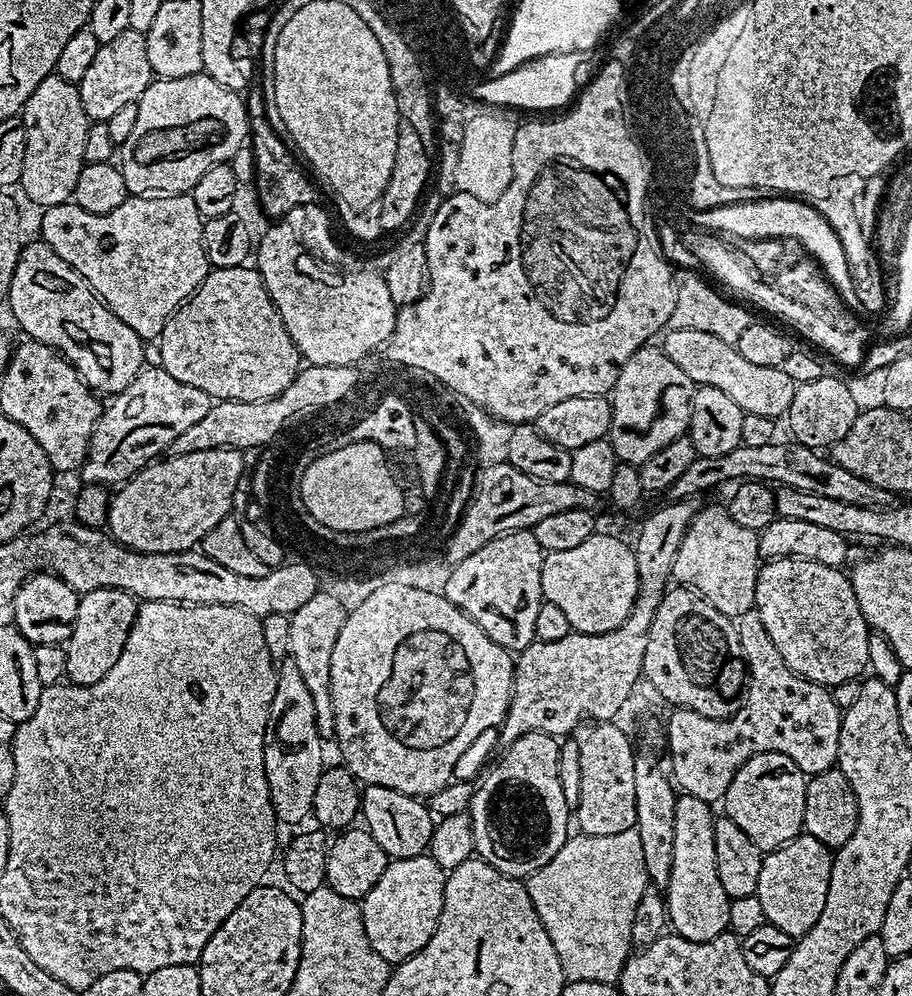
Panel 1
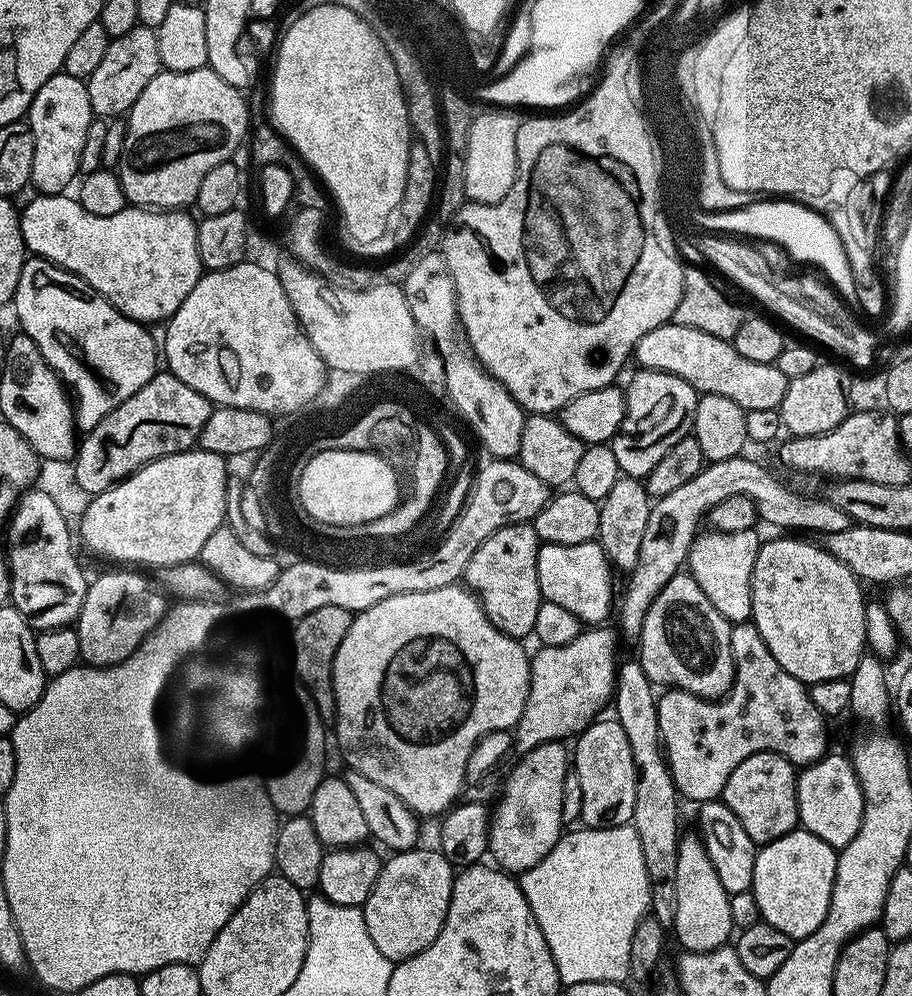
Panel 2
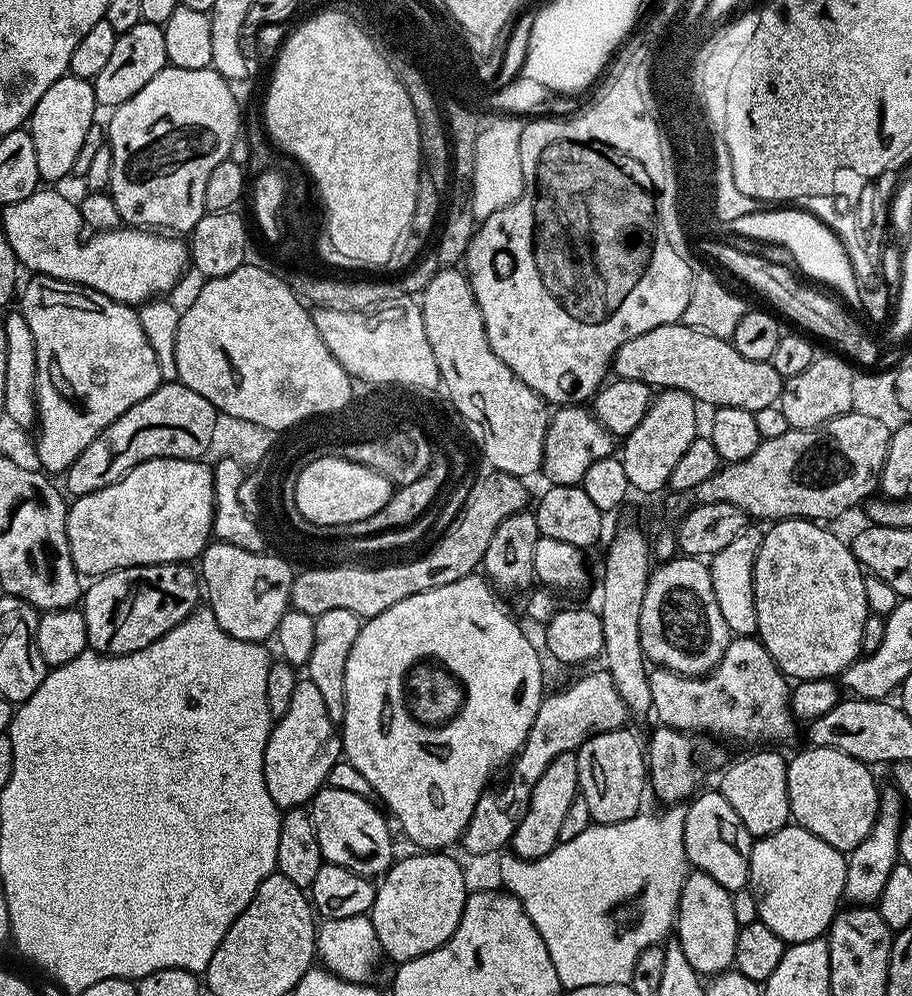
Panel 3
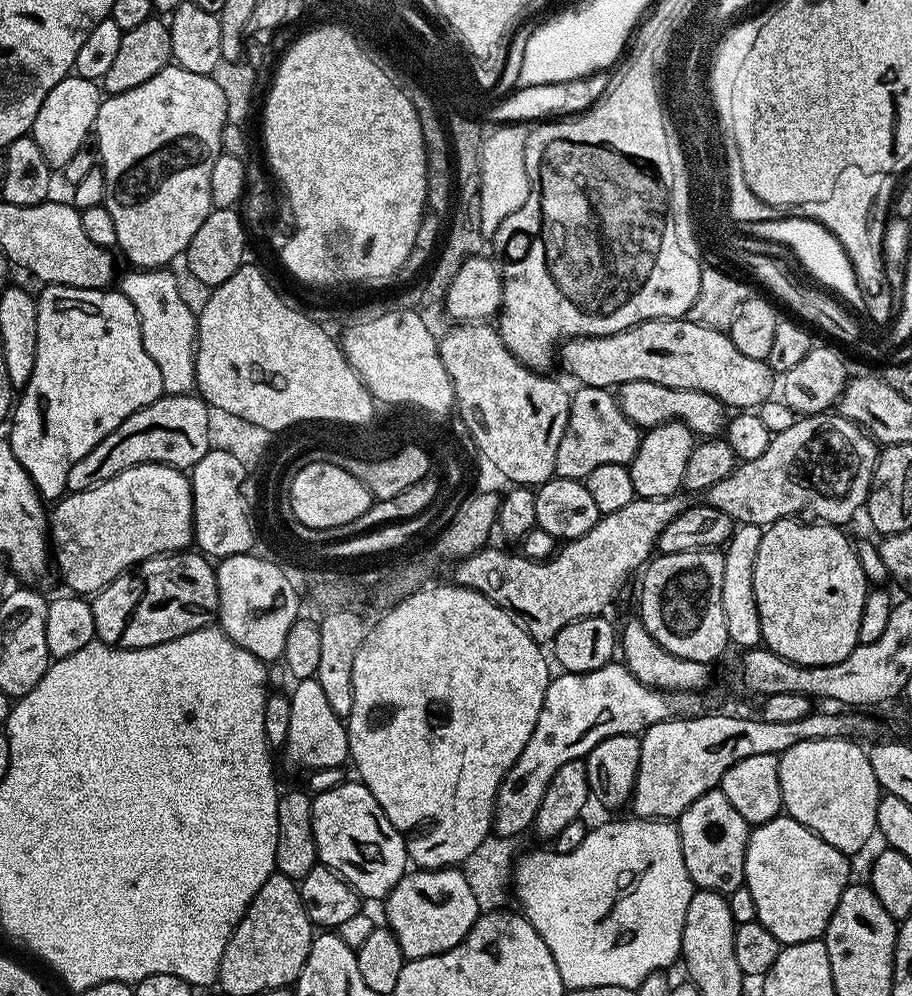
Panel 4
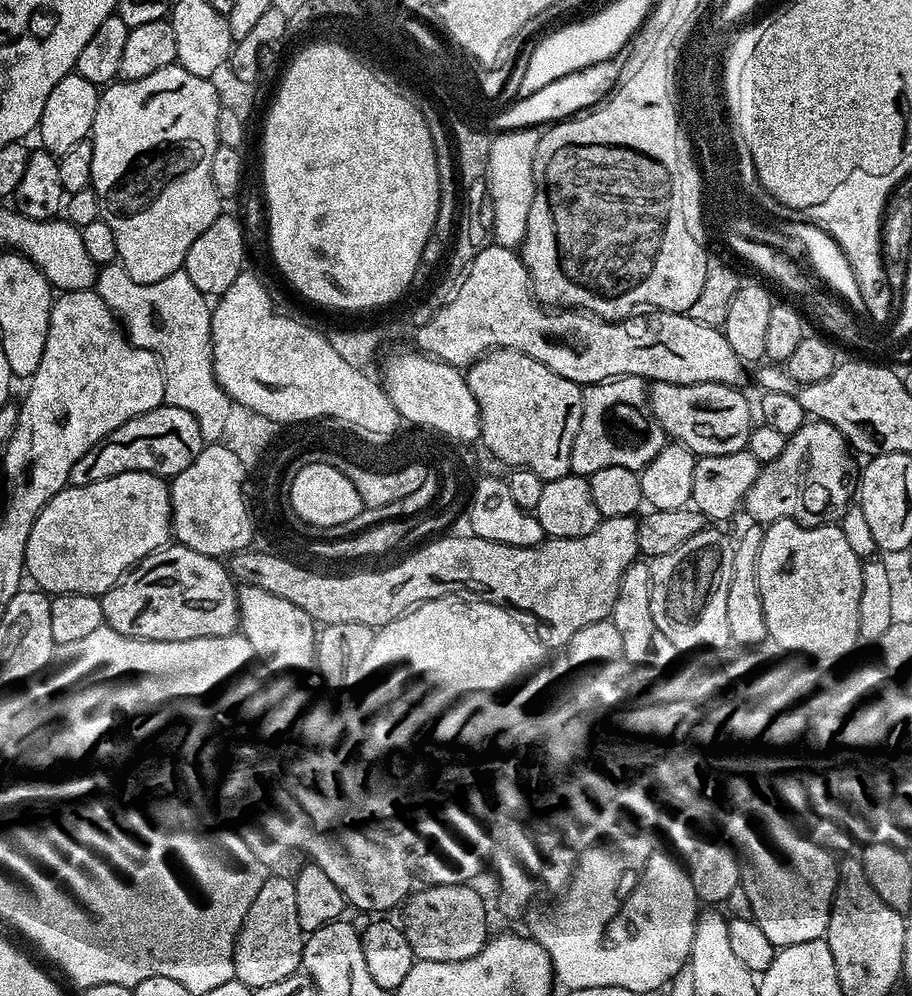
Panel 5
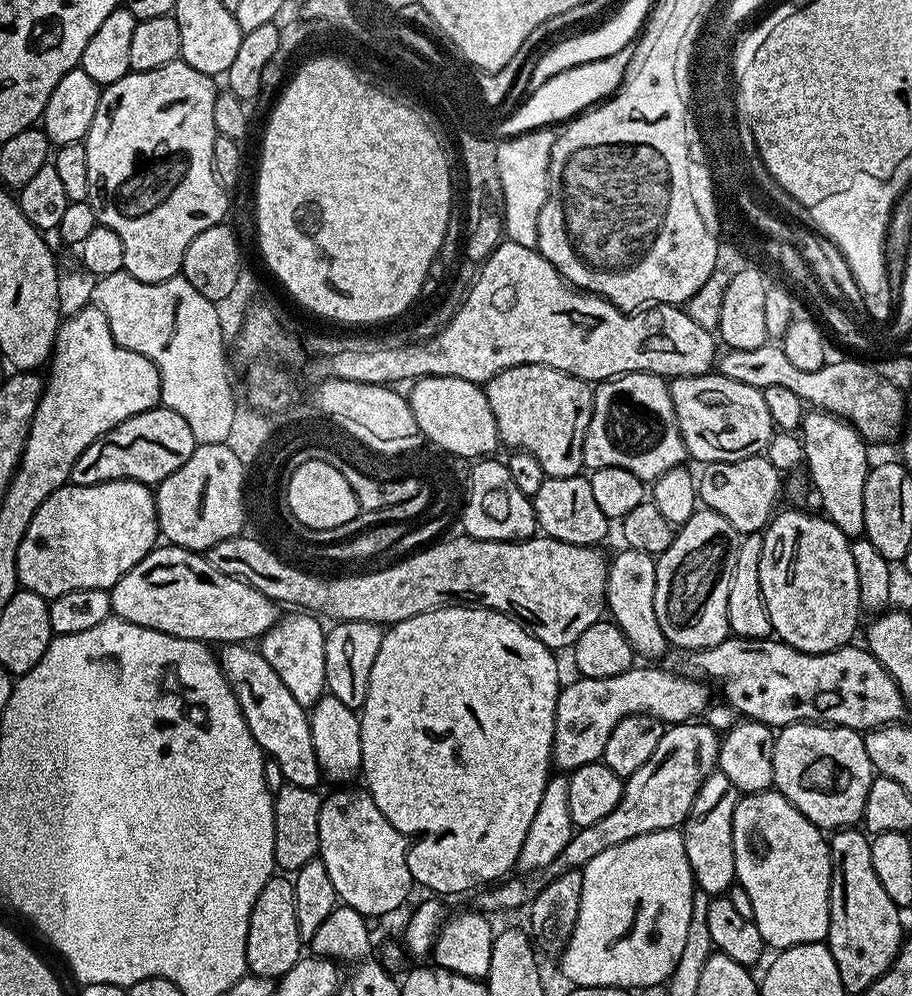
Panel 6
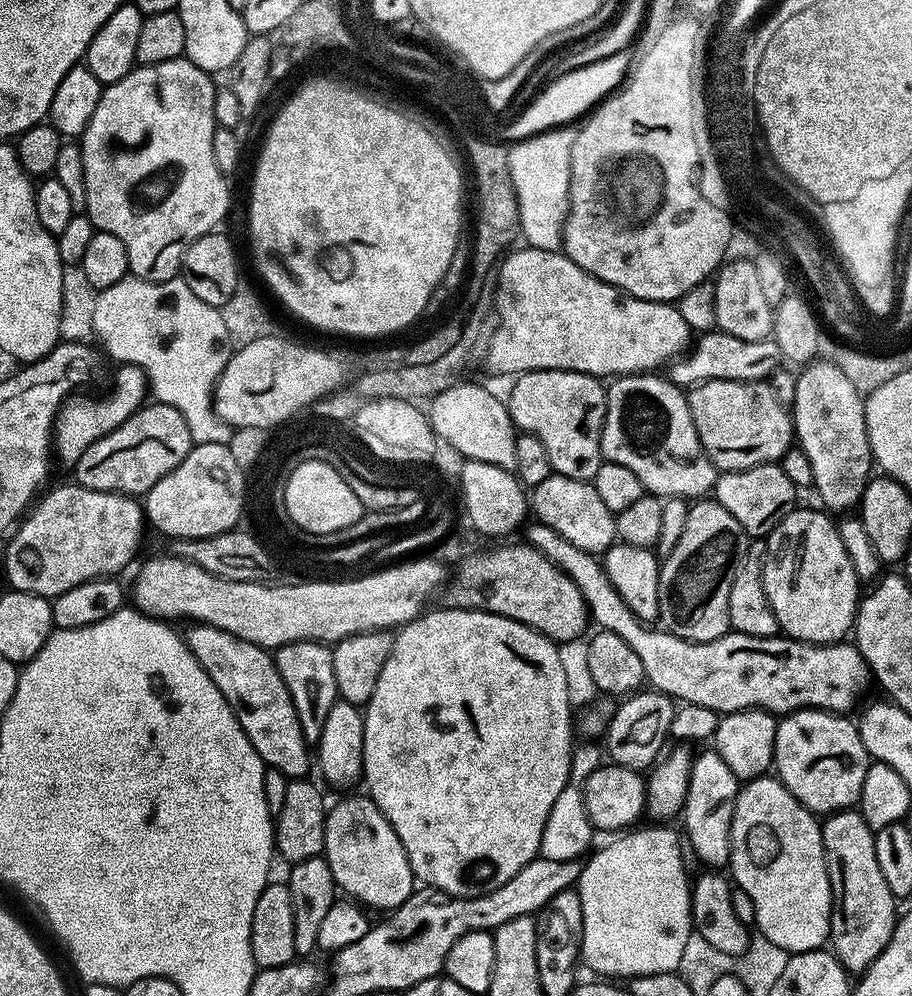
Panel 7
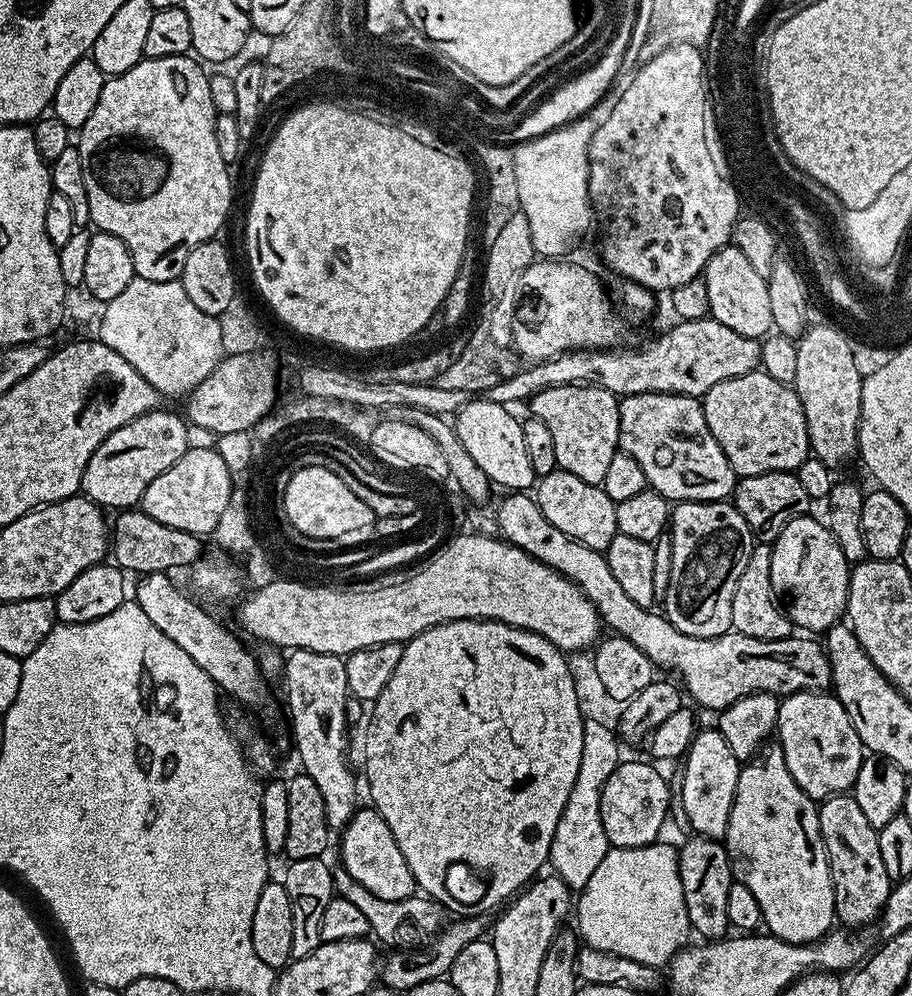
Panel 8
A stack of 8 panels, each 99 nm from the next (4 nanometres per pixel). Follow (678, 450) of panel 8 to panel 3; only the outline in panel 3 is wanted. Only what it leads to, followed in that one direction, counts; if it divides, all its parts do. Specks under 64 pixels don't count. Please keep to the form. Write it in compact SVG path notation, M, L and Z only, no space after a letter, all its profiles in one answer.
M579 404L557 407L548 418L548 429L540 463L542 476L548 479L549 485L579 485L583 481L586 470L590 470L594 462L613 455L612 443L614 443L612 433L604 429L602 422L598 422L598 418L593 416L587 407Z

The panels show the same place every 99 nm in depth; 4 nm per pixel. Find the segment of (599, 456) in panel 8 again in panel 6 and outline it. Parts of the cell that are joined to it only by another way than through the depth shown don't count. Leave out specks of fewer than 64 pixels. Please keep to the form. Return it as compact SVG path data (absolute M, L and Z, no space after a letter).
M519 364L510 370L502 370L483 385L490 410L496 419L501 445L518 452L529 452L538 458L545 477L570 478L581 475L584 468L584 439L592 417L593 385L587 380L554 370L545 364Z

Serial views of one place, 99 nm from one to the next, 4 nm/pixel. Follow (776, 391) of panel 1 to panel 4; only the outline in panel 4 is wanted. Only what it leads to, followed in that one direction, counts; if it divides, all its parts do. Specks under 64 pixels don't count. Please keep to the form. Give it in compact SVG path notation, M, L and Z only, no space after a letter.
M687 318L678 320L647 320L633 328L622 330L613 336L582 336L565 340L558 352L561 364L581 385L589 388L615 389L617 386L635 380L658 382L662 386L705 392L723 402L728 410L756 410L762 402L773 399L778 388L777 373L772 371L767 360L750 358L734 346L726 332L698 326Z

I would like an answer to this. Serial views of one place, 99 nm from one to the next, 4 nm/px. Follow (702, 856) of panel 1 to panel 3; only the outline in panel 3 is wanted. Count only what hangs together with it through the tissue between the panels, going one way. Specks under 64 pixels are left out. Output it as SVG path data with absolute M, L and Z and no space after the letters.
M689 871L680 891L680 901L676 907L675 939L682 946L682 954L690 961L690 966L701 977L711 978L718 972L729 971L736 959L736 939L742 925L735 921L732 893L721 884L714 882L710 874Z

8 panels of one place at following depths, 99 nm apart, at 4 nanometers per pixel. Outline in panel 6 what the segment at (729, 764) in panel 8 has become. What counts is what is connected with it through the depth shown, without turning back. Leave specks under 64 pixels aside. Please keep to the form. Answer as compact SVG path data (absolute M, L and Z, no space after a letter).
M718 770L712 772L697 792L688 817L684 820L682 831L686 858L690 862L692 879L699 891L707 892L715 898L727 893L737 883L736 863L734 862L734 810L742 793Z

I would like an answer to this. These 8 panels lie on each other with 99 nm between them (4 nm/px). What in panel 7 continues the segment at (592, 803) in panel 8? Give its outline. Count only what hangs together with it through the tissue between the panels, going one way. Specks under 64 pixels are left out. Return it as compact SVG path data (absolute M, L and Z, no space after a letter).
M588 743L592 744L584 744L581 748L580 745L573 747L570 778L566 782L566 786L562 786L562 794L558 794L558 799L555 800L554 806L550 810L550 818L546 818L546 826L542 830L540 856L553 862L576 860L583 857L593 847L591 844L594 829L584 805L584 780L590 778L590 774L594 774L594 770L600 767L602 748L599 743Z

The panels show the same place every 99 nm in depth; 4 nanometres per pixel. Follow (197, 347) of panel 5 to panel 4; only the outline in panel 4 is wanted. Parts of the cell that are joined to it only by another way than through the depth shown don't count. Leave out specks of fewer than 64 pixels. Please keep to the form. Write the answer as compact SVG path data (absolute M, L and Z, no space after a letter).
M128 270L118 280L118 291L134 306L142 330L142 346L154 358L162 374L162 386L169 396L189 395L196 387L196 317L184 301L180 284L172 270Z

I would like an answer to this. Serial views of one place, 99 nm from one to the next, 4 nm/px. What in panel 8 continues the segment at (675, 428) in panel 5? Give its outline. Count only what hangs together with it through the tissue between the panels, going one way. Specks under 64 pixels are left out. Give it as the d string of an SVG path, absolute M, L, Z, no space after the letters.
M757 370L750 374L742 374L742 378L726 378L726 382L710 386L708 393L702 397L702 403L706 414L706 426L710 426L710 434L714 434L718 446L722 446L722 454L726 454L737 477L767 472L795 472L802 466L802 462L808 460L810 449L802 402L792 386L770 378L770 374Z

